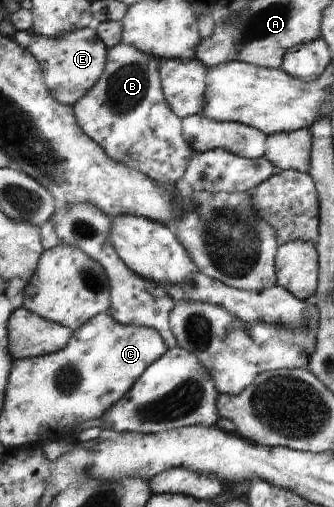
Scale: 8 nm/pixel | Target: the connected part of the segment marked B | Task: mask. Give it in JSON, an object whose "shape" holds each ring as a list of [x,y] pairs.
{"shape":[[[120,41],[110,48],[105,72],[94,84],[94,88],[73,104],[72,108],[76,110],[77,122],[86,136],[93,137],[118,164],[125,164],[128,168],[143,172],[161,185],[175,185],[186,174],[194,150],[184,136],[182,118],[170,108],[166,100],[161,75],[158,72],[159,60],[152,54],[146,54]]]}

